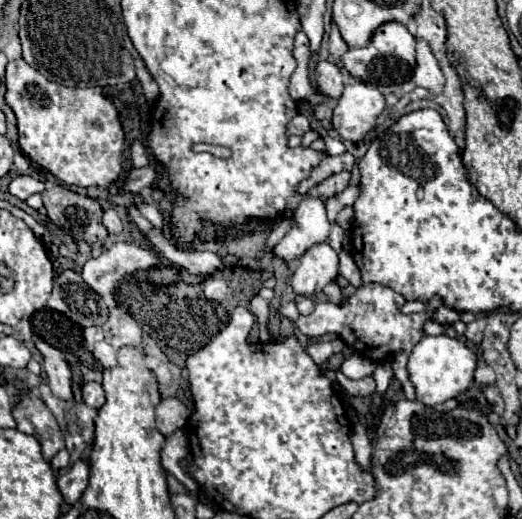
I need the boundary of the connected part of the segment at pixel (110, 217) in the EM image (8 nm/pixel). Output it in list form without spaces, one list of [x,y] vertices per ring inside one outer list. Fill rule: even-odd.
[[[107,209],[107,211],[105,211],[105,215],[103,215],[103,225],[107,227],[107,231],[109,231],[111,235],[123,233],[123,221],[119,219],[119,215],[117,215],[115,209]]]

